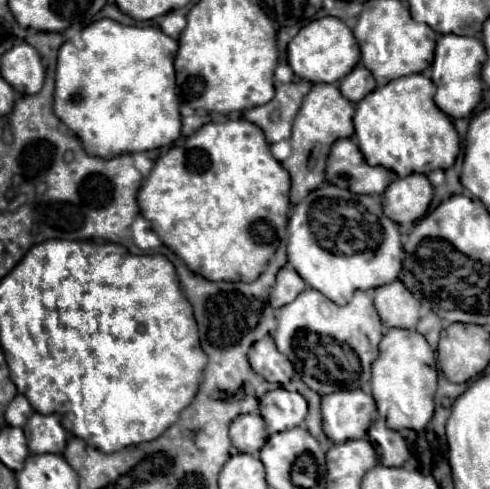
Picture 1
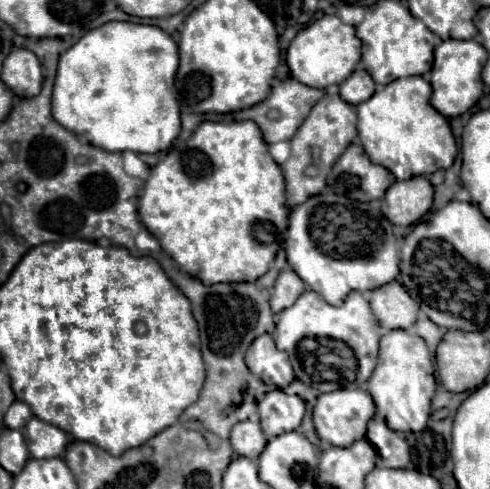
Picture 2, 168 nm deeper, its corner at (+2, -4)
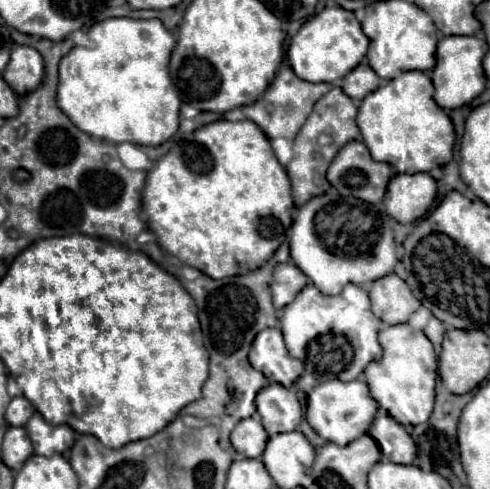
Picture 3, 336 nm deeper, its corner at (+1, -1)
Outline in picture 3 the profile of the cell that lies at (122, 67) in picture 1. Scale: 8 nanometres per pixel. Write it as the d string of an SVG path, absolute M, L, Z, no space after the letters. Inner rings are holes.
M115 17L115 19L105 19L95 23L89 31L87 31L89 41L93 41L93 47L73 47L59 63L59 89L57 89L57 105L59 109L63 109L63 113L73 121L73 125L77 129L81 129L83 133L91 135L91 137L99 137L103 141L111 141L111 143L135 143L135 145L161 145L165 141L169 141L177 127L179 127L179 112L181 107L181 99L179 90L169 75L169 59L175 47L175 37L171 35L171 31L167 31L163 27L163 23L159 19L129 19L129 17Z

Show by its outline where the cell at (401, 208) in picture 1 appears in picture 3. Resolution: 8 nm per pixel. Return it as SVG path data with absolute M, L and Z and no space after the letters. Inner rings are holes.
M429 173L395 175L385 193L385 211L399 223L421 219L435 201L437 183Z

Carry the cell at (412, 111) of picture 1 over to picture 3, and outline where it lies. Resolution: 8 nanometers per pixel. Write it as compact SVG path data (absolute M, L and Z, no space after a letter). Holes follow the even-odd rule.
M407 71L369 93L357 115L373 161L389 163L397 173L421 173L451 161L455 131L447 113L433 101L433 83L423 71ZM393 157L393 159L391 159Z

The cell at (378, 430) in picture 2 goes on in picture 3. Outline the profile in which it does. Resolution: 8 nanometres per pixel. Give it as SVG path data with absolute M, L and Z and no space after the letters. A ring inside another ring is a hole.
M377 415L369 429L369 435L379 443L379 449L387 461L409 465L415 459L417 445L393 417Z

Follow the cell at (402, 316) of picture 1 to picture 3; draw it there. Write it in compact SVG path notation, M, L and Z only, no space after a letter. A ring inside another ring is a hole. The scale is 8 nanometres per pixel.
M395 273L375 281L369 297L373 313L387 325L407 323L409 317L421 307L421 301L413 297L409 285Z

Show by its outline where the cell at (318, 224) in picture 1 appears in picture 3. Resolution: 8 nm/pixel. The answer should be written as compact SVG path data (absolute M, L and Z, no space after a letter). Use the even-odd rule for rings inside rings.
M325 193L301 205L289 231L289 245L293 263L327 295L341 293L347 283L363 285L377 281L397 265L391 225L385 221L379 207L359 201L357 197Z

